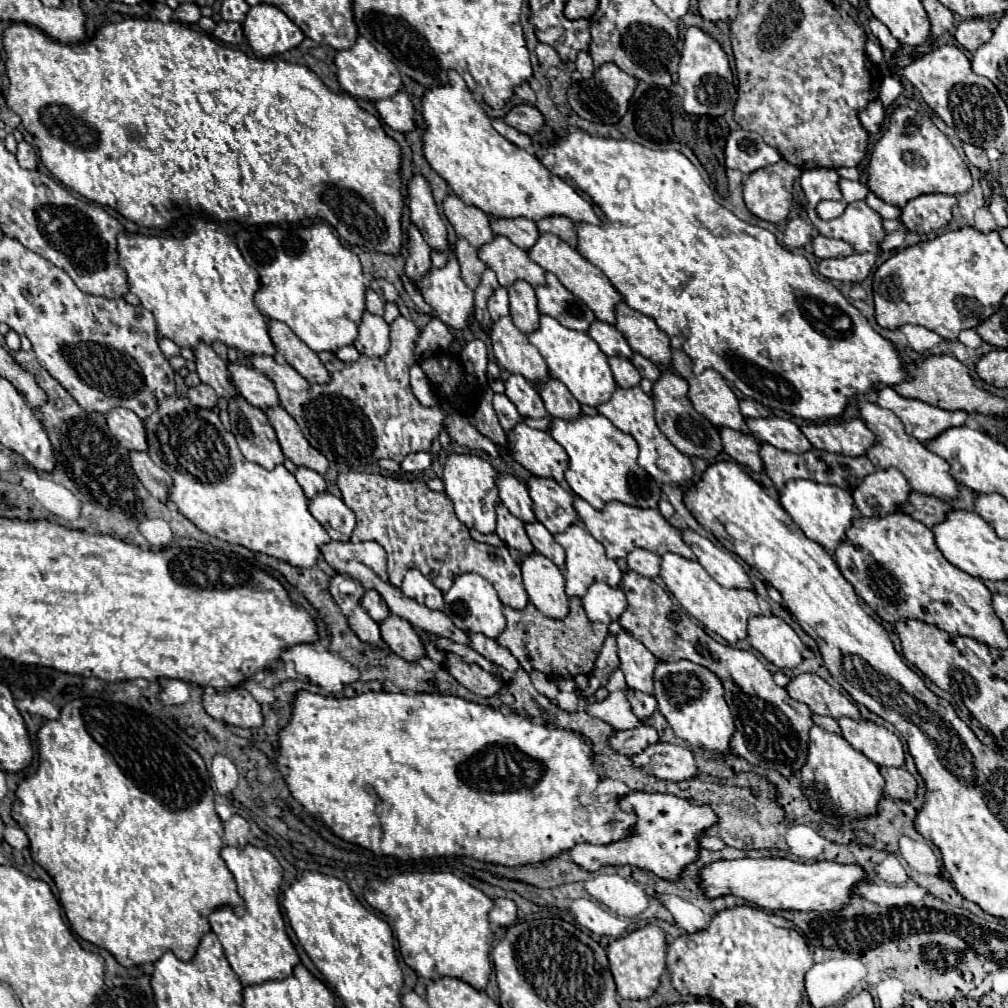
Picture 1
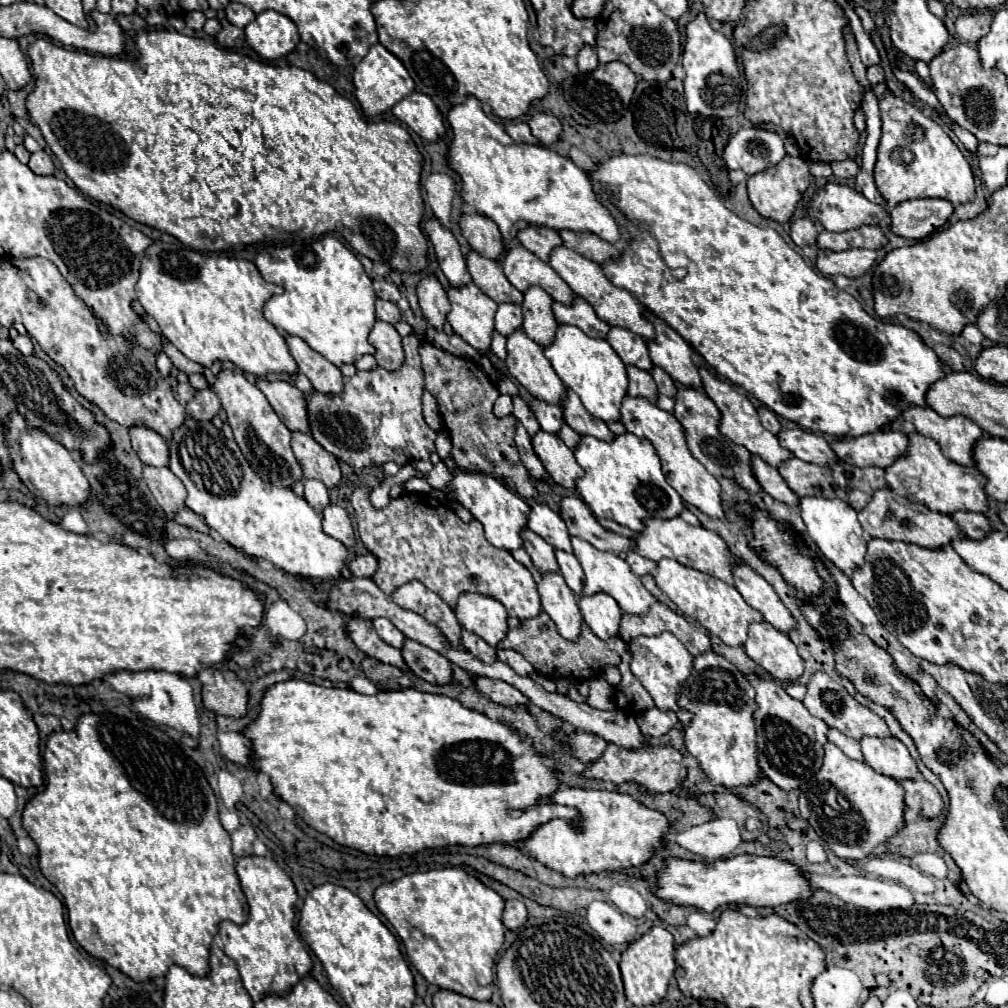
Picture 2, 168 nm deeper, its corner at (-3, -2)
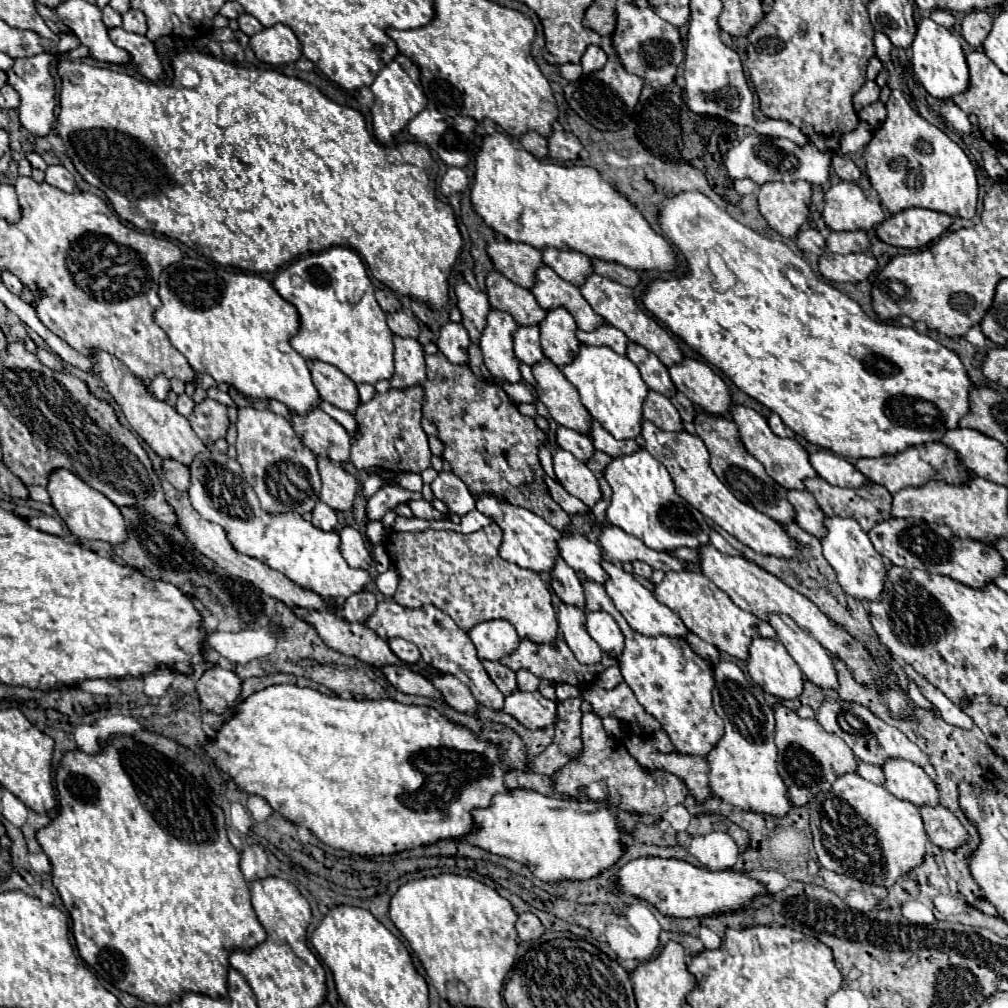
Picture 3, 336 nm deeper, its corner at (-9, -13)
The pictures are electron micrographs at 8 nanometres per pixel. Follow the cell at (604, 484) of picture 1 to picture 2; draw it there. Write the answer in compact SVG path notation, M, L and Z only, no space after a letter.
M636 434L616 436L614 442L602 442L592 436L582 436L576 452L578 464L584 468L584 478L578 480L578 492L598 518L614 520L620 526L642 532L646 518L670 520L682 514L684 500L666 482L660 458L652 444Z

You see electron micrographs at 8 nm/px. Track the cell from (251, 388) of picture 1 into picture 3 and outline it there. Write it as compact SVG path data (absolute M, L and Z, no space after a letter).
M312 407L308 413L292 413L292 429L298 439L314 453L324 455L334 463L346 463L350 457L350 435L346 429L326 415L320 407Z

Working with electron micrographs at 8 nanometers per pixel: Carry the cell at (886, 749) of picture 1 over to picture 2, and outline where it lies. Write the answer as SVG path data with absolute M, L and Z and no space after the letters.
M894 736L890 738L862 738L860 740L866 762L884 776L890 776L898 782L914 780L920 776L920 770L910 756L908 748Z

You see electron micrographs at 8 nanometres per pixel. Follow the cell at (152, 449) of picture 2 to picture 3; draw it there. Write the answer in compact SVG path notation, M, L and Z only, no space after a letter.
M164 459L162 461L162 471L164 471L164 477L180 491L186 491L188 485L190 485L190 473L188 473L188 467L174 461L174 459Z

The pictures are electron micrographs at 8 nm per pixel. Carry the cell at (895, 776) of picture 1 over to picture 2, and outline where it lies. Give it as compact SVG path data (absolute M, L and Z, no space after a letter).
M922 776L918 780L904 780L900 782L902 788L906 790L906 806L920 814L922 818L938 818L940 812L944 810L944 800L940 792L926 782Z

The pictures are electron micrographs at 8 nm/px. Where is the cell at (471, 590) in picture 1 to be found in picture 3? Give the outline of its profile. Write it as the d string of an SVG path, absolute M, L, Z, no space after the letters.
M504 619L478 623L468 631L468 637L472 639L478 651L478 657L490 659L490 661L500 661L504 655L514 651L514 647L518 647L520 643L520 637L514 625Z

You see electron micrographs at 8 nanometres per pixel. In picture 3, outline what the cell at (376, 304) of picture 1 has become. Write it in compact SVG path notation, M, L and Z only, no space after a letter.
M394 311L394 313L388 313L386 315L386 321L388 321L388 327L394 335L400 335L400 337L418 337L418 323L416 319L410 319L404 311Z

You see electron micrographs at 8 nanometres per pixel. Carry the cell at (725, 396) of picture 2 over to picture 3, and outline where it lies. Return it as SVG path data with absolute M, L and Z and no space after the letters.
M730 405L730 415L732 415L732 421L738 425L738 431L740 431L740 441L744 443L744 447L748 449L750 455L754 455L766 469L766 473L776 481L780 483L782 487L786 489L804 489L804 479L806 477L816 477L816 471L812 469L812 465L808 463L808 453L802 445L798 445L794 439L782 439L778 435L772 433L772 429L768 427L766 419L756 413L754 409L748 409L744 405Z

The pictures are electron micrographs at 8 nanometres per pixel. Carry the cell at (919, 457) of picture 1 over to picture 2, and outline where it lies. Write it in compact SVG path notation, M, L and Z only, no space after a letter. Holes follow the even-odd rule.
M918 432L910 434L908 452L900 456L892 466L886 468L886 480L892 492L904 498L914 498L914 502L924 504L926 508L932 508L932 512L952 516L952 512L958 512L958 510L962 512L986 512L988 510L988 496L984 492L986 476L976 468L966 468L966 466L960 466L948 460L932 438L920 436ZM904 482L910 482L907 490ZM919 490L920 494L915 494Z

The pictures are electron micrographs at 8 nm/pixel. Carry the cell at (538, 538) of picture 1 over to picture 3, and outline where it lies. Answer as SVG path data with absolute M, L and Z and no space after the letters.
M582 581L582 587L586 595L586 611L610 613L626 637L626 649L618 659L620 671L628 687L638 697L640 705L660 721L662 729L668 733L678 753L704 757L710 751L710 747L714 747L714 743L718 743L718 739L722 737L722 719L712 709L712 687L714 687L712 663L696 655L686 643L686 639L668 635L658 637L640 635L616 611L602 585Z

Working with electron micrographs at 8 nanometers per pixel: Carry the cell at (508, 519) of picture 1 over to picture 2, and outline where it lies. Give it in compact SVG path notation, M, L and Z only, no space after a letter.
M526 528L526 530L522 532L522 540L524 540L524 550L530 554L534 566L536 566L542 574L560 572L560 568L556 568L554 548L552 548L544 538L540 538L538 534L534 534L532 530Z

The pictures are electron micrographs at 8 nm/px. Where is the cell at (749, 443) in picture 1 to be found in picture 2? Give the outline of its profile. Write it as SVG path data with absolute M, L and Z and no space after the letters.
M752 456L752 468L754 468L754 476L758 478L758 482L762 484L762 488L776 500L784 502L784 504L792 504L798 506L800 496L796 496L796 492L792 492L792 488L788 488L788 484L784 482L784 478L780 476L780 472L766 464L760 456Z

